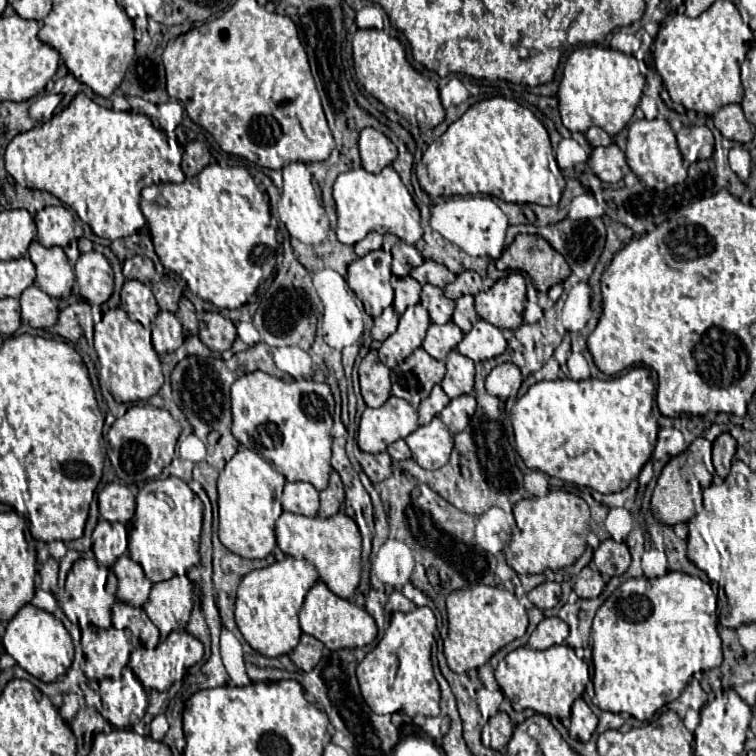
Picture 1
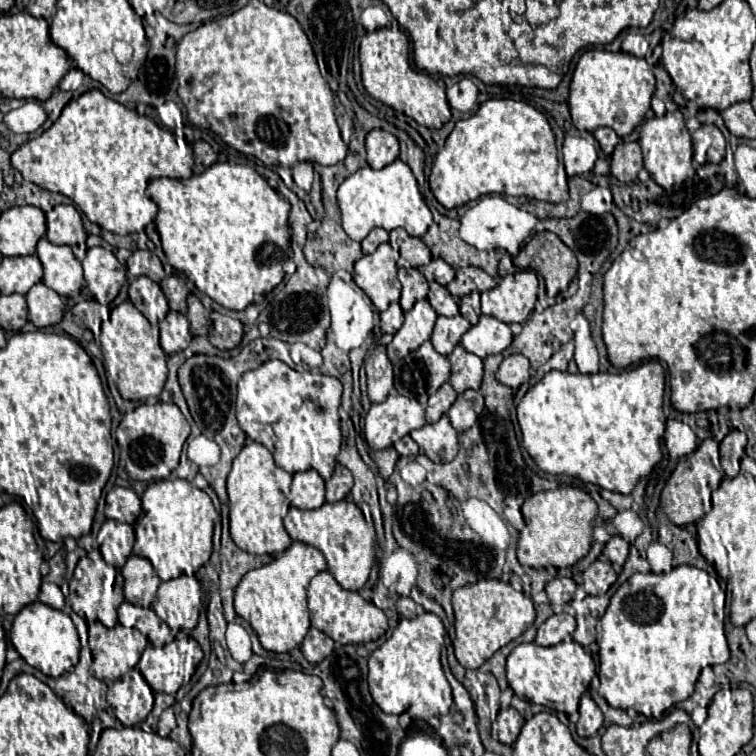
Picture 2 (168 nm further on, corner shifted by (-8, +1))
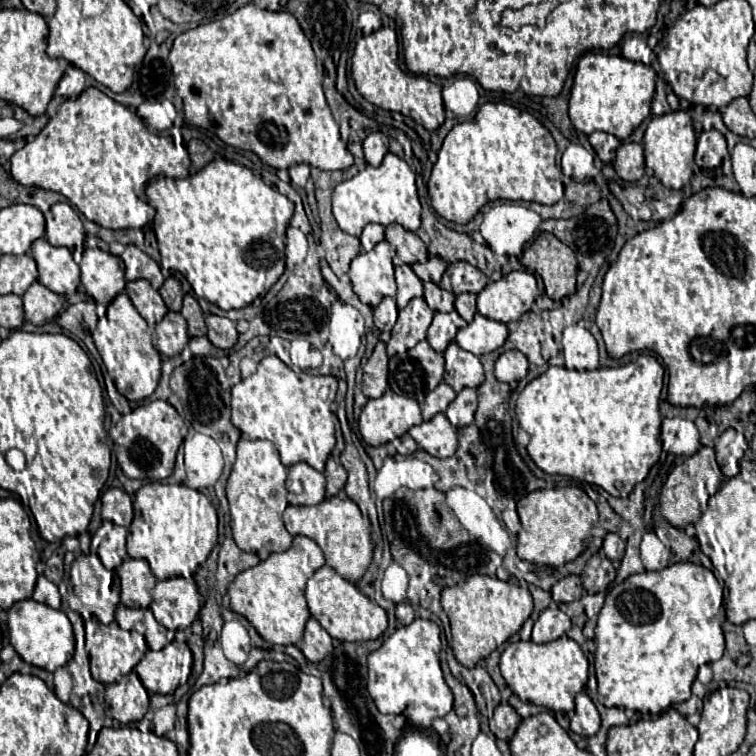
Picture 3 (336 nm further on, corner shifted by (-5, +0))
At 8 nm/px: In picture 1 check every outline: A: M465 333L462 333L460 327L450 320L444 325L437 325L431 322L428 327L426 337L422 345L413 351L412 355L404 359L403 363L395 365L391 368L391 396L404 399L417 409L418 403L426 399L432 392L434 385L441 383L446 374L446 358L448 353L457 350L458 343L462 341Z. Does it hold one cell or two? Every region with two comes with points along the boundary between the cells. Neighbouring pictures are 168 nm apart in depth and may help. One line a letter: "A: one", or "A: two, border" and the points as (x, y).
A: two, border (421, 345), (432, 356), (444, 362)

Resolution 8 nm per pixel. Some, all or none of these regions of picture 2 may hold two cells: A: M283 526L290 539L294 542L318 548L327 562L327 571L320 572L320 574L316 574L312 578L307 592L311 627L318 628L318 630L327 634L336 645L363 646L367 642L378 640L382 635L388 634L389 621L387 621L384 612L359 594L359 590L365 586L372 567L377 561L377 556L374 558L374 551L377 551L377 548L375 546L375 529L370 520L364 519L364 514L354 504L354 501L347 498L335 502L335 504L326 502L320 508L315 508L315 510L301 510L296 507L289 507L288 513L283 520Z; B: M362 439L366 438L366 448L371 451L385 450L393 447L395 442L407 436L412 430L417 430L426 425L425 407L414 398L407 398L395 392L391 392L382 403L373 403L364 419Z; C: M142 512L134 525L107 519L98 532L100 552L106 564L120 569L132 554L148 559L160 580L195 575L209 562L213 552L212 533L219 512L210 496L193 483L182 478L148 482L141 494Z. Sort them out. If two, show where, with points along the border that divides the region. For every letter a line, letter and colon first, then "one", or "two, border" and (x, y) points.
A: two, border (327, 570), (343, 587), (350, 591), (358, 592)
B: one
C: two, border (133, 525), (134, 539), (133, 553)

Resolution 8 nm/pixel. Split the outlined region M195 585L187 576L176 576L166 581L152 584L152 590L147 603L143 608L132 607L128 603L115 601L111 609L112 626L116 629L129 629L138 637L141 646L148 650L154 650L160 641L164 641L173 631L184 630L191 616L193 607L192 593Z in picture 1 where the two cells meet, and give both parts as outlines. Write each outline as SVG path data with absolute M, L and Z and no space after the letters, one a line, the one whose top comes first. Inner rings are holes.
M186 575L152 584L150 598L143 605L143 609L156 625L160 641L163 642L177 629L186 628L195 596L192 588L195 589L195 585Z
M117 600L111 609L111 622L116 629L129 629L148 650L154 650L160 642L158 629L143 608Z

